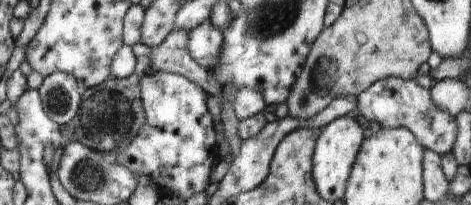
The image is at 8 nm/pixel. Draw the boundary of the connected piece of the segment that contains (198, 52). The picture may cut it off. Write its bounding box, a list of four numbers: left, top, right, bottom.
[187,20,223,70]

